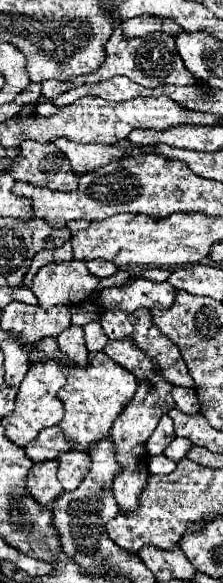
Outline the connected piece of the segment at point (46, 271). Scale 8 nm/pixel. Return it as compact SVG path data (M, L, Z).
M84 261L50 263L42 267L32 279L32 293L38 297L42 309L54 305L80 305L98 287L98 277L88 273Z

